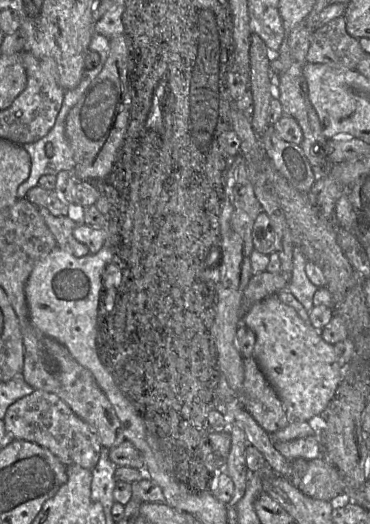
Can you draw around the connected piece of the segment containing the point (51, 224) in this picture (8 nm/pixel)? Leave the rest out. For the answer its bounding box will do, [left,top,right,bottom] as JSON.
[38,208,90,257]

